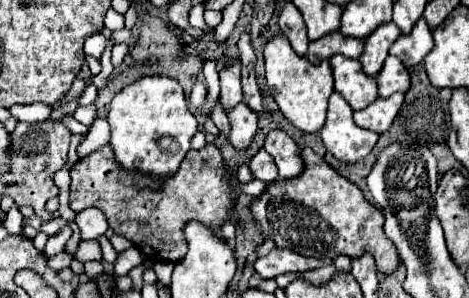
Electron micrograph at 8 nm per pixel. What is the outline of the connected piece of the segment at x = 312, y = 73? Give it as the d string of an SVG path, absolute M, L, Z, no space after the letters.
M284 34L274 36L264 48L266 60L266 82L272 98L276 100L280 112L302 132L318 132L326 122L326 106L328 98L334 92L332 68L330 62L322 62L320 66L310 64L306 58L300 58Z

